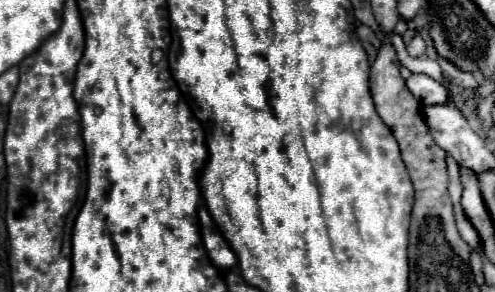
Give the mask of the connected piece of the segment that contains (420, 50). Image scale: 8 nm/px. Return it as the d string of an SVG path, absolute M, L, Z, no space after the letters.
M408 29L408 31L404 33L404 43L406 43L406 49L408 49L408 53L410 53L412 57L422 57L422 55L426 53L426 43L424 43L424 39L420 37L418 31Z

